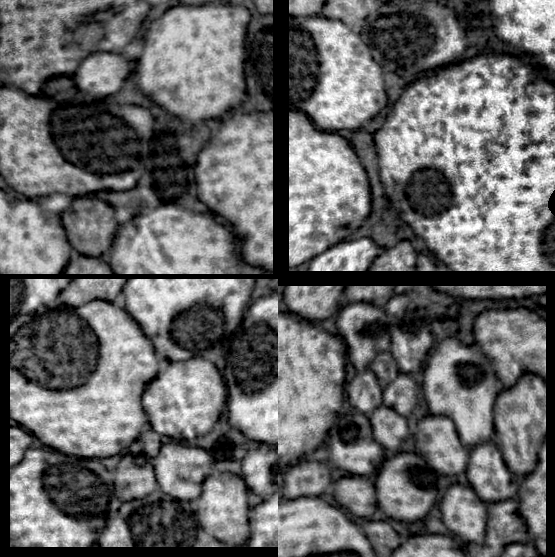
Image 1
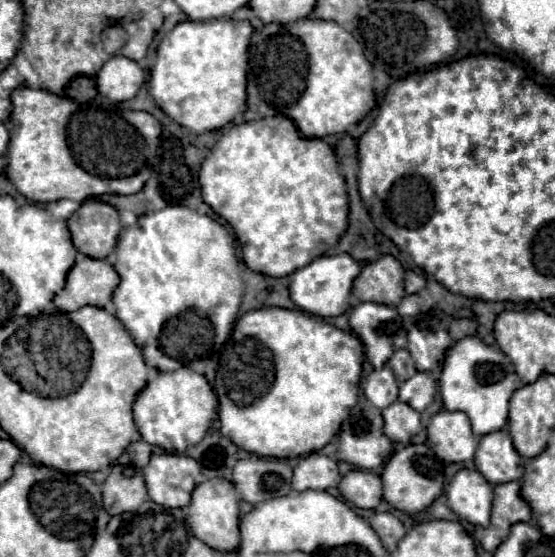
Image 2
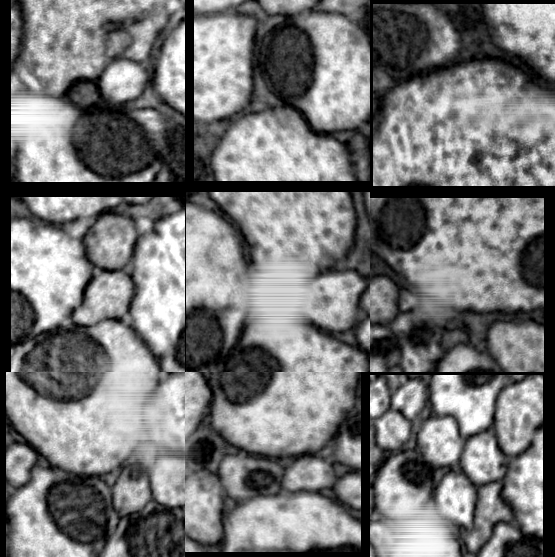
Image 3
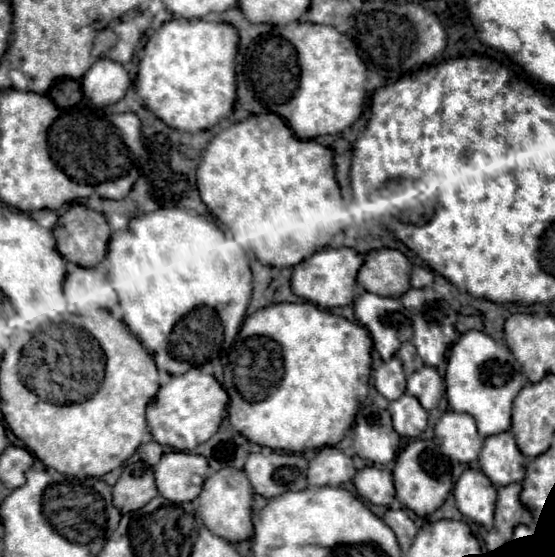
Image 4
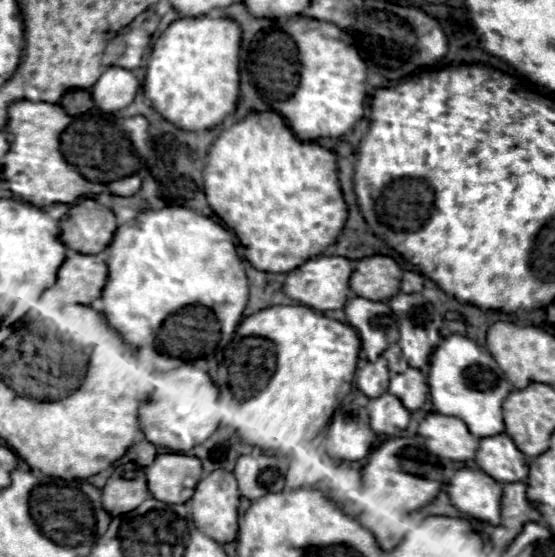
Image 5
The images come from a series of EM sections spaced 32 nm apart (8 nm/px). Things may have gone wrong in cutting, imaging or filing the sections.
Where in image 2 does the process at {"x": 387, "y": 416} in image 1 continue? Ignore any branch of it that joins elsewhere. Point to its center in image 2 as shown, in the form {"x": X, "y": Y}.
{"x": 402, "y": 422}

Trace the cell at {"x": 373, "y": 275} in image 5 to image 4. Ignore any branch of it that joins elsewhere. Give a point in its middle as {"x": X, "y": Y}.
{"x": 386, "y": 273}

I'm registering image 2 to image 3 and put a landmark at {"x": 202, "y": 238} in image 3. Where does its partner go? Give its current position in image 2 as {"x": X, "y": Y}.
{"x": 195, "y": 242}

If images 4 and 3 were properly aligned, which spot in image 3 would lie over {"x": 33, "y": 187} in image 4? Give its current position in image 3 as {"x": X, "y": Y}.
{"x": 63, "y": 202}

